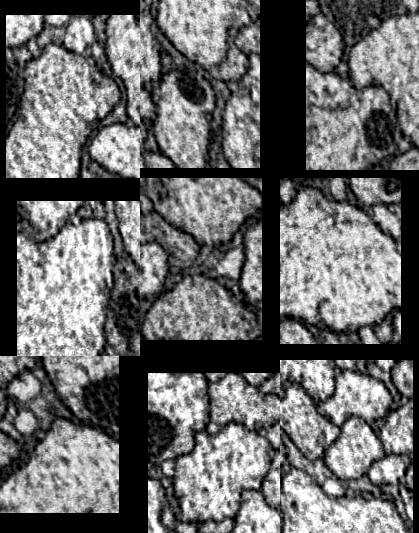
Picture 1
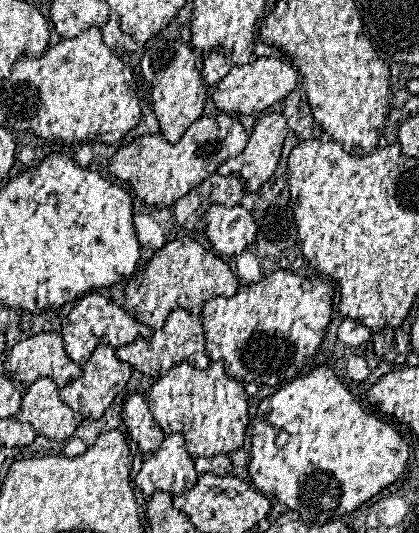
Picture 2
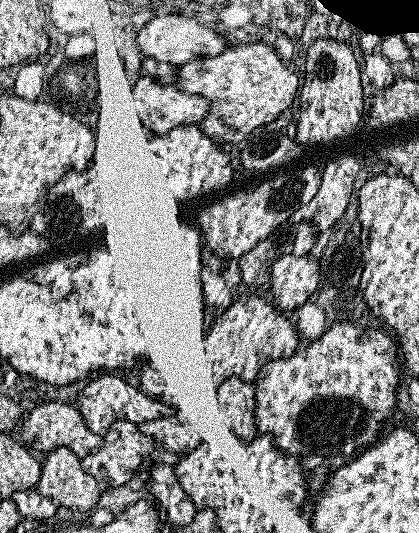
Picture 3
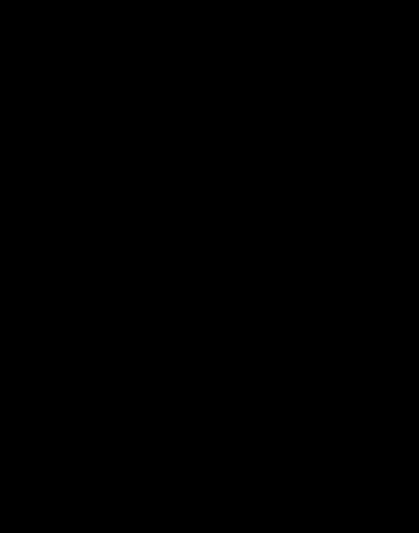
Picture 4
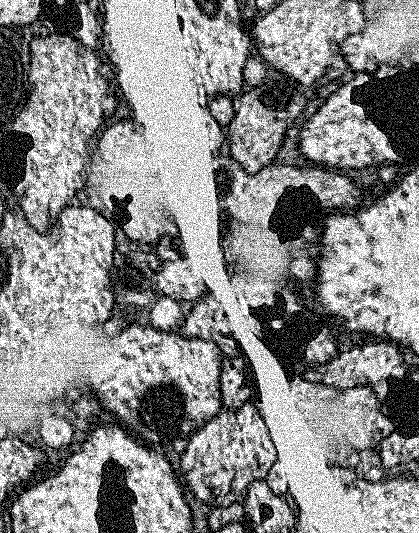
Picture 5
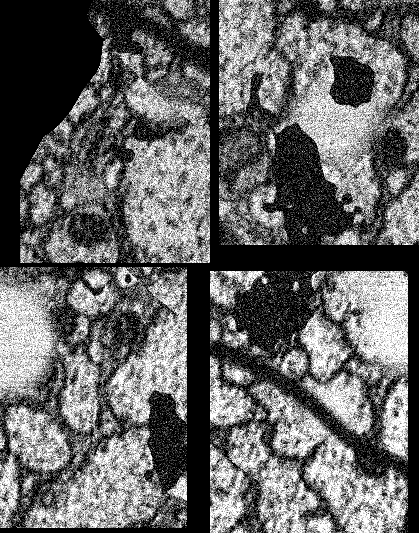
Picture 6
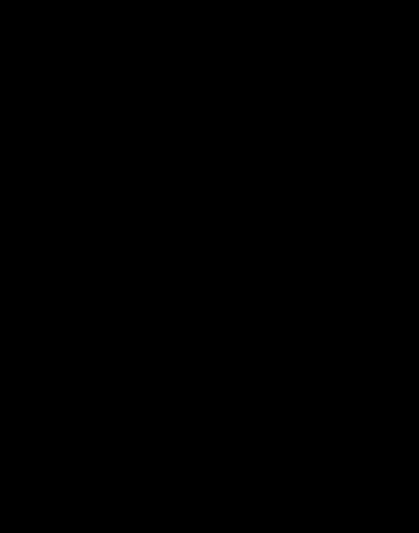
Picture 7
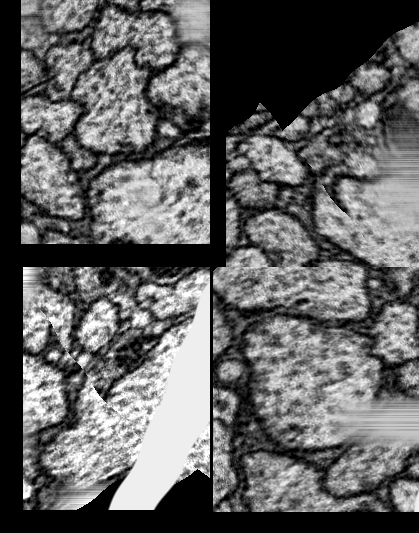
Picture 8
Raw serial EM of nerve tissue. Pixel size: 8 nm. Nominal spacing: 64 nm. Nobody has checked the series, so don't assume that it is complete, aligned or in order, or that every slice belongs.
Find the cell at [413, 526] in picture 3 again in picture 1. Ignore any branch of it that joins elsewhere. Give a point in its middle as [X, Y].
[83, 495]

